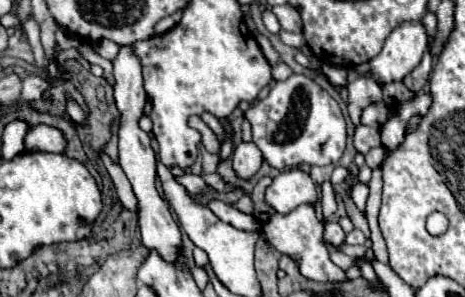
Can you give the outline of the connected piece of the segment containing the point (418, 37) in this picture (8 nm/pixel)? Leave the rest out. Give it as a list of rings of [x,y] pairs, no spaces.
[[[401,22],[387,38],[385,46],[383,46],[383,52],[369,60],[367,64],[359,64],[355,66],[353,70],[357,72],[371,72],[371,78],[377,80],[377,82],[395,82],[395,80],[403,80],[419,62],[421,62],[421,56],[425,54],[427,50],[427,30],[425,30],[425,24],[423,22]]]

